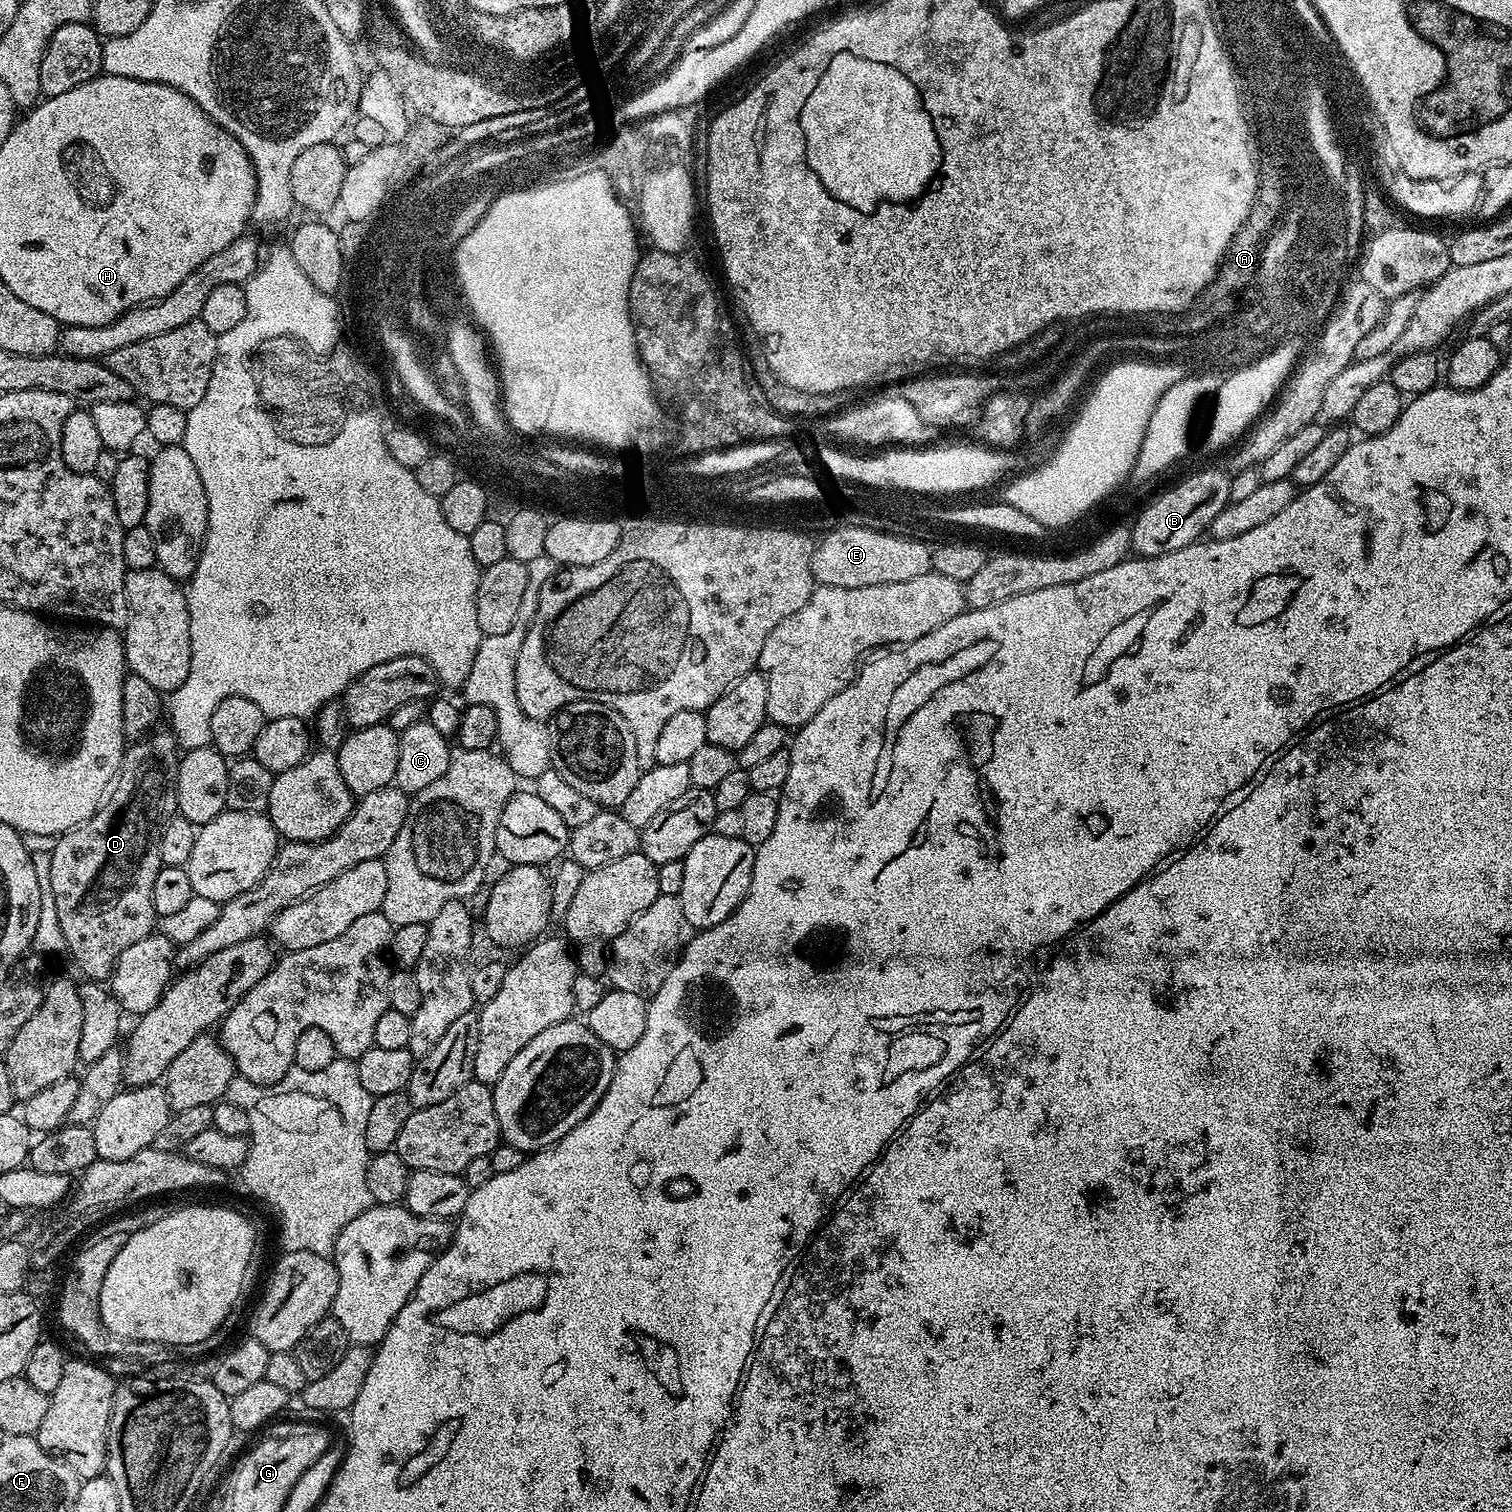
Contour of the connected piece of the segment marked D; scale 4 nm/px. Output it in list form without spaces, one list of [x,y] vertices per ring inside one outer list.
[[[153,731],[147,738],[125,747],[120,772],[104,803],[86,822],[63,833],[51,850],[50,872],[46,878],[54,890],[58,920],[62,925],[62,934],[66,937],[66,952],[76,959],[77,966],[92,982],[107,981],[122,950],[153,935],[158,924],[154,910],[154,882],[162,867],[160,835],[168,819],[177,815],[176,771],[180,765],[175,737],[171,731],[160,731]]]

